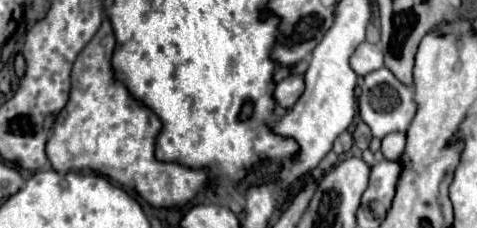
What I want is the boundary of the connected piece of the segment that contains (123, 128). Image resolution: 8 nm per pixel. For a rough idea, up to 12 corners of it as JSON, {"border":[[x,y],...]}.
{"border":[[103,19],[45,153],[157,209],[209,181],[155,159],[157,115],[113,77]]}

